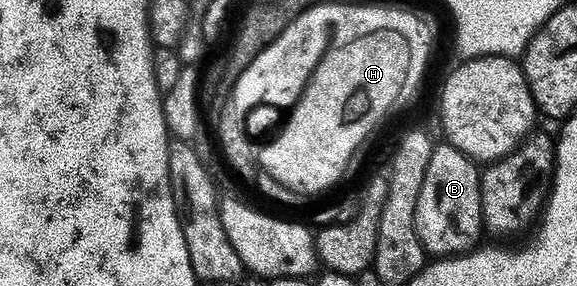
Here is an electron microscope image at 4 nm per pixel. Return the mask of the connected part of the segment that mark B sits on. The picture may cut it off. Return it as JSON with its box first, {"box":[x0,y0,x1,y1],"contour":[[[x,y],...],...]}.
{"box":[417,146,485,261],"contour":[[[436,146],[431,153],[429,170],[425,172],[425,185],[421,185],[421,197],[417,201],[417,237],[428,256],[439,261],[470,255],[480,246],[479,238],[485,235],[483,202],[481,201],[481,171],[475,160],[456,147]]]}

